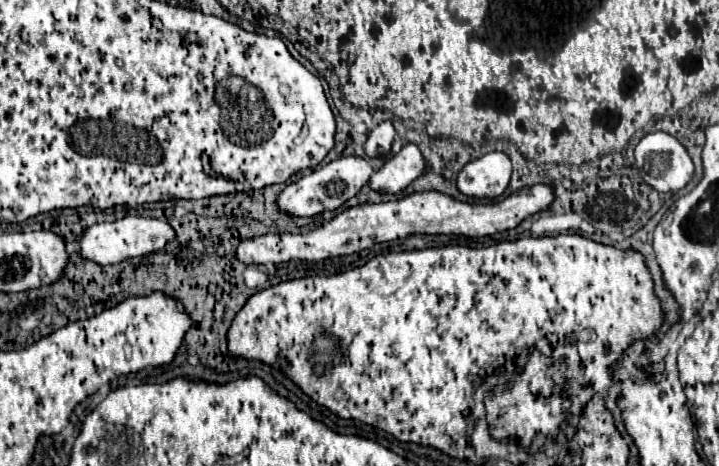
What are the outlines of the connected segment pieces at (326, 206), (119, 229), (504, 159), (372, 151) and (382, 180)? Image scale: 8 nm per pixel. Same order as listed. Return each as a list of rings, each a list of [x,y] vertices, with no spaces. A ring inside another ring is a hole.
[[[339,157],[331,163],[327,163],[325,167],[301,177],[299,181],[287,185],[277,199],[279,209],[285,213],[291,213],[291,215],[297,215],[297,217],[313,217],[323,211],[335,211],[337,207],[341,207],[345,201],[349,201],[351,197],[355,197],[361,191],[361,187],[369,181],[371,173],[373,173],[373,169],[365,159]]]
[[[125,217],[121,221],[99,223],[85,229],[81,239],[81,255],[99,265],[111,265],[111,263],[121,263],[129,257],[141,257],[141,255],[161,251],[173,239],[175,239],[175,229],[167,221],[145,219],[145,217]]]
[[[487,153],[463,167],[457,177],[457,187],[467,197],[495,199],[507,189],[511,171],[513,167],[505,153]]]
[[[391,121],[379,123],[379,125],[369,133],[369,139],[365,141],[365,153],[367,153],[367,157],[389,155],[393,139],[395,139],[395,129],[393,129]]]
[[[409,143],[395,157],[391,157],[377,173],[373,173],[369,185],[379,193],[399,193],[425,173],[425,157],[419,147]]]

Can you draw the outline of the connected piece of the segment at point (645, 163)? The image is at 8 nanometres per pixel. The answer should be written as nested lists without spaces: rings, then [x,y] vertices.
[[[655,131],[655,133],[645,135],[635,147],[635,159],[637,159],[637,169],[641,177],[645,179],[645,183],[661,193],[673,193],[673,191],[683,189],[691,181],[693,171],[695,171],[695,165],[687,149],[681,145],[679,139],[675,139],[673,135],[665,131]]]

